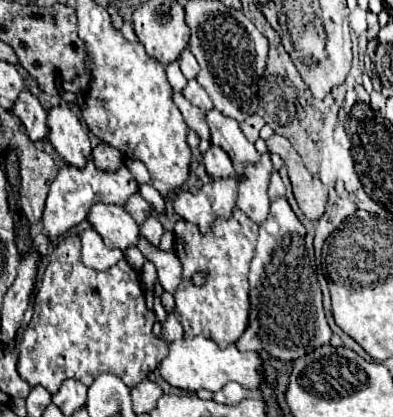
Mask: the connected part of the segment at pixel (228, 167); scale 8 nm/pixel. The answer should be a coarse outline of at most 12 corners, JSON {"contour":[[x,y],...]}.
{"contour":[[211,146],[203,164],[211,178],[235,176],[227,152]]}

